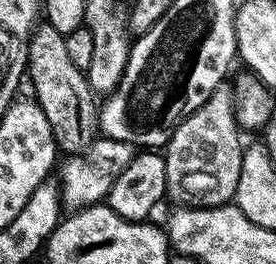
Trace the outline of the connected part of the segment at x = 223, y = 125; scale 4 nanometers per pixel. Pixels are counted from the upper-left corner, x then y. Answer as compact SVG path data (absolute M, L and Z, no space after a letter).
M215 90L197 112L184 118L166 144L167 185L174 190L179 186L175 190L175 202L184 207L223 206L235 197L244 147L239 146L240 127L233 109L233 98L225 90Z

